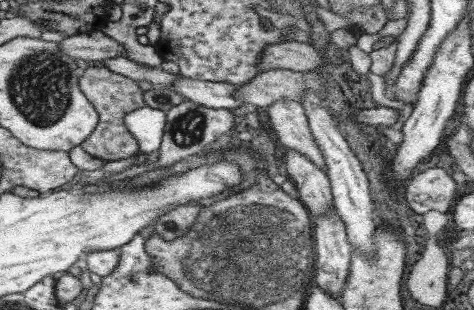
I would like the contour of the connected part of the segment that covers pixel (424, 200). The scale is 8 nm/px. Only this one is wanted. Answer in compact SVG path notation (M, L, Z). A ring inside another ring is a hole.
M442 167L418 172L411 176L405 186L406 202L416 214L424 214L429 210L446 212L458 192L454 180Z

